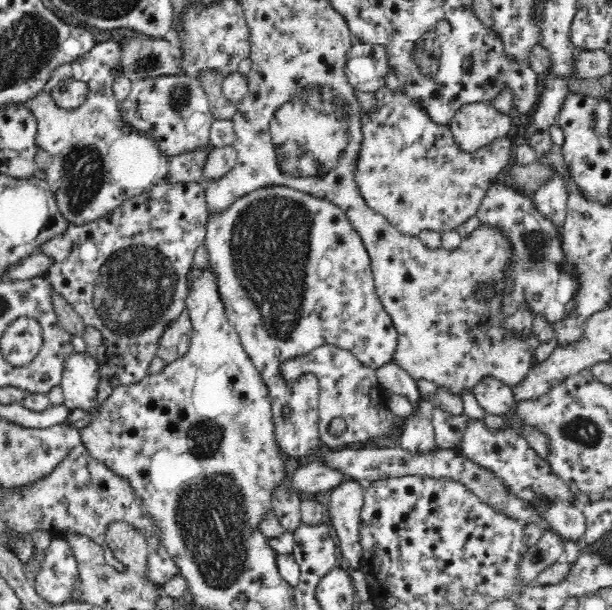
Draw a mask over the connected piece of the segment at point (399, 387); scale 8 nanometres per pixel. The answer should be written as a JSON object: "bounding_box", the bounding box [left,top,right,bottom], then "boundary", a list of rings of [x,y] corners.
{"bounding_box":[376,362,419,412],"boundary":[[[393,362],[380,365],[376,369],[376,376],[379,383],[391,393],[401,394],[413,402],[413,412],[416,407],[416,399],[419,397],[417,381],[409,373],[398,367]]]}

